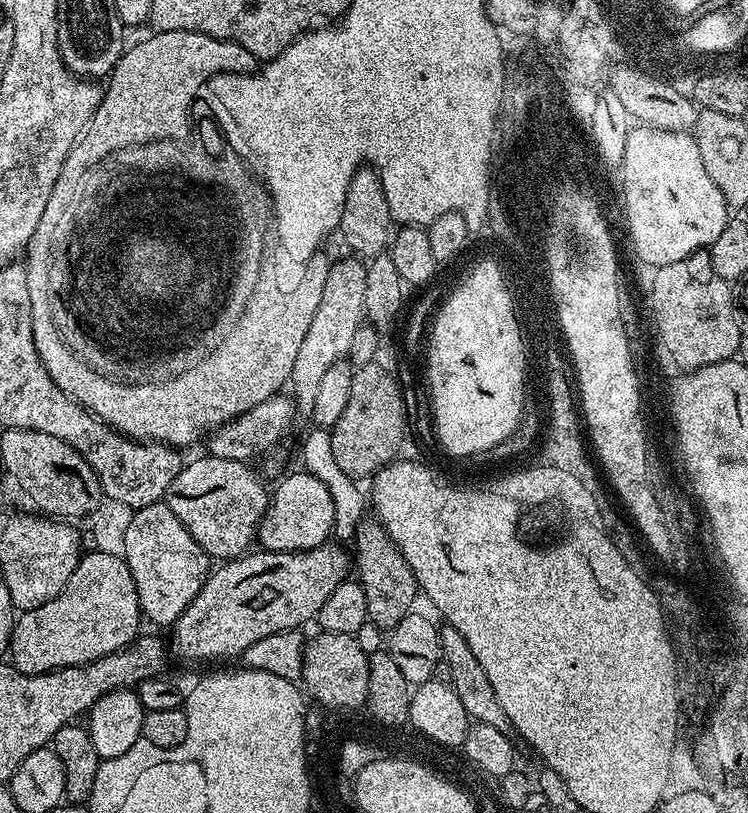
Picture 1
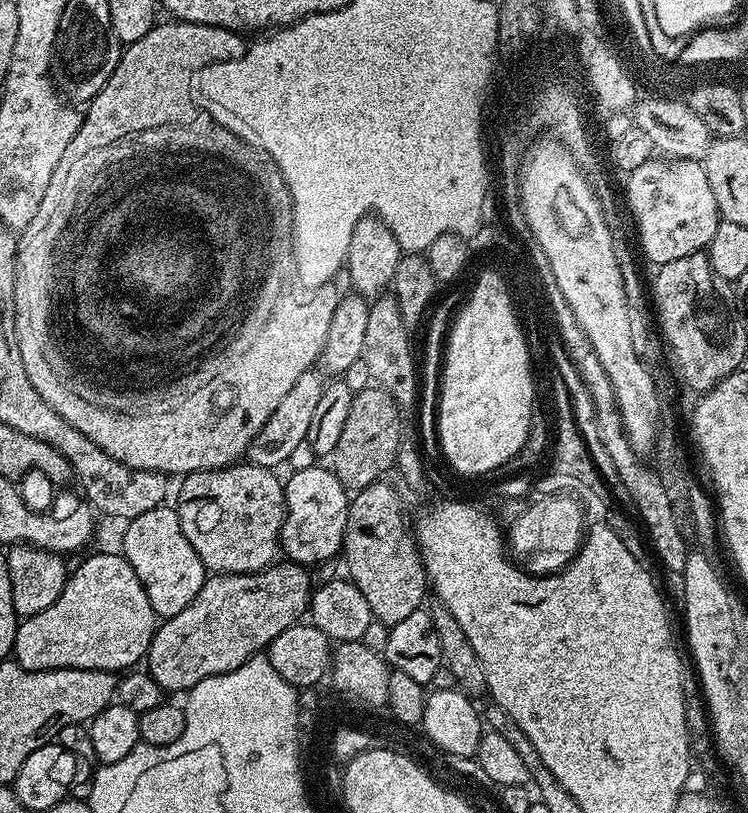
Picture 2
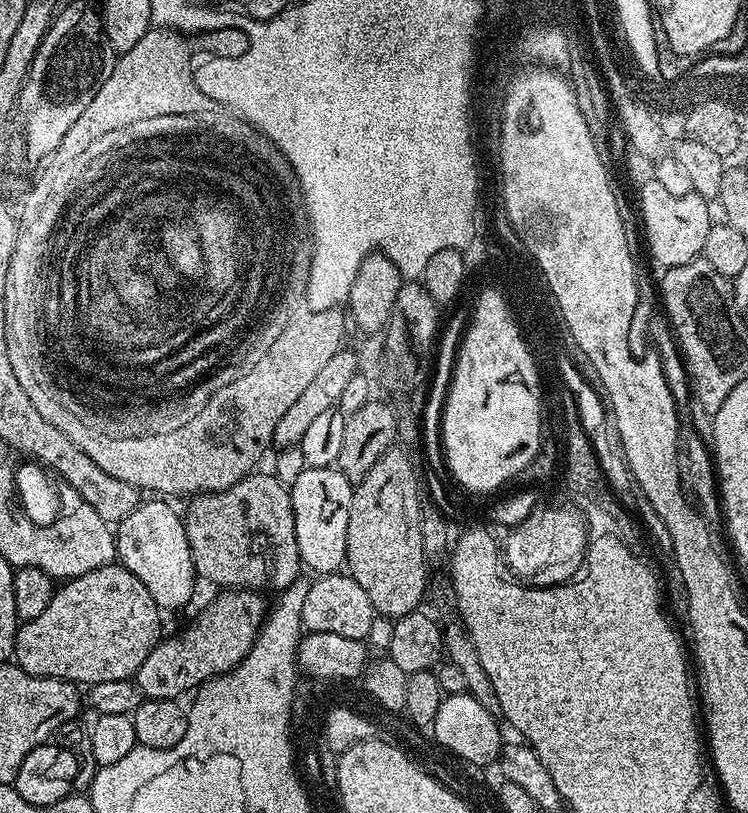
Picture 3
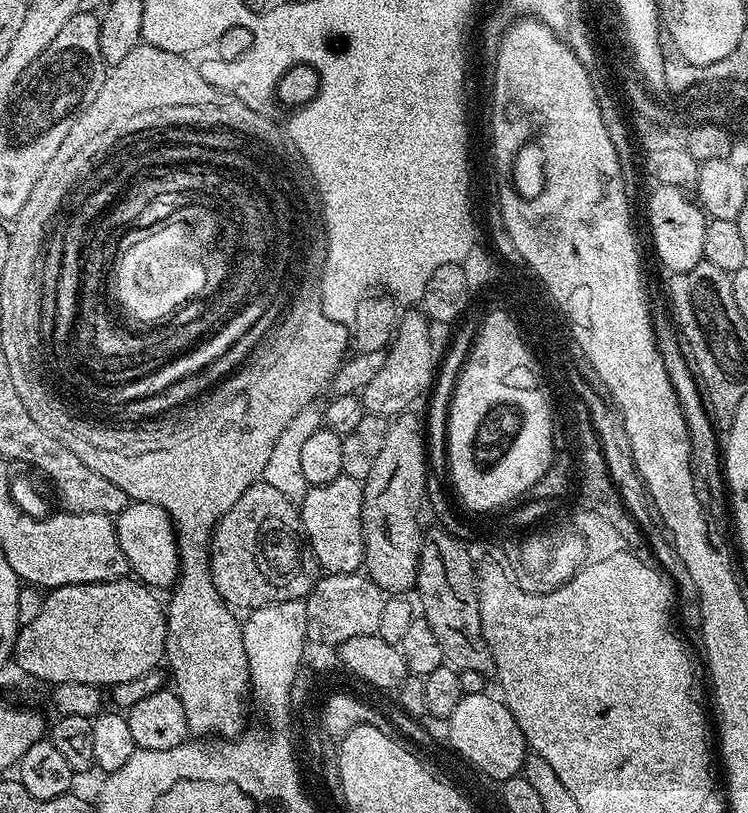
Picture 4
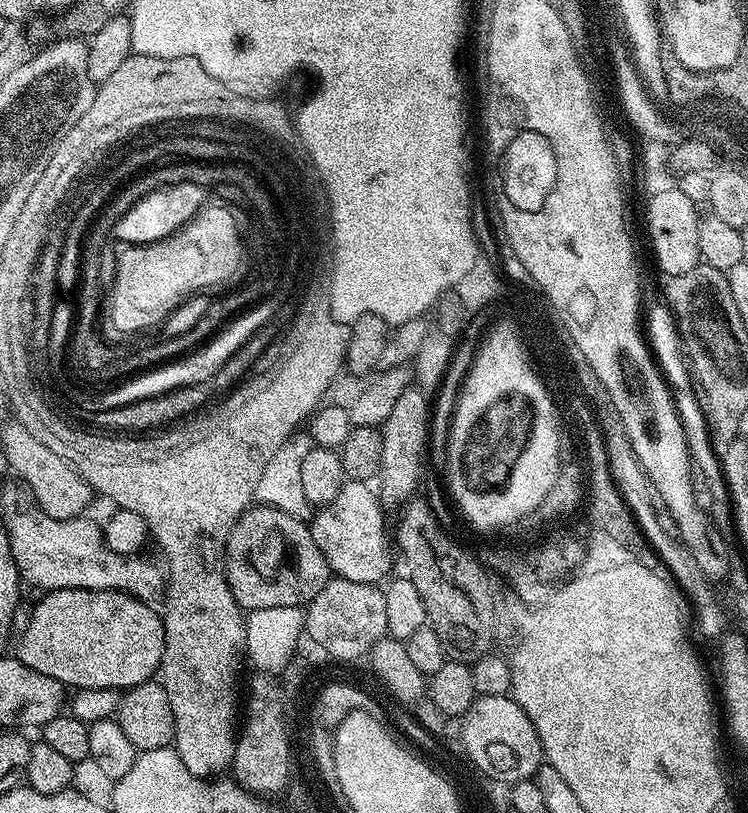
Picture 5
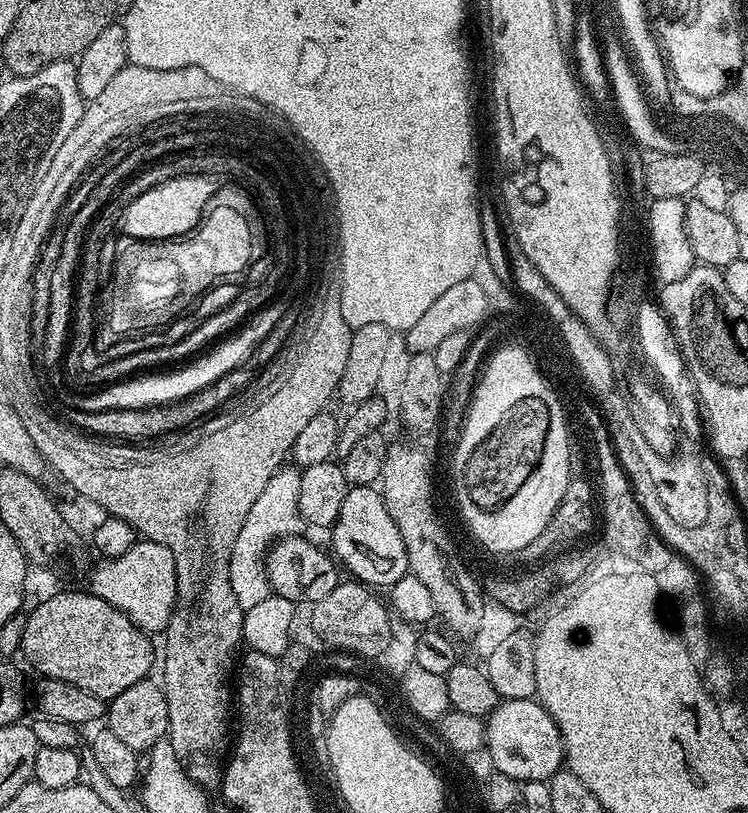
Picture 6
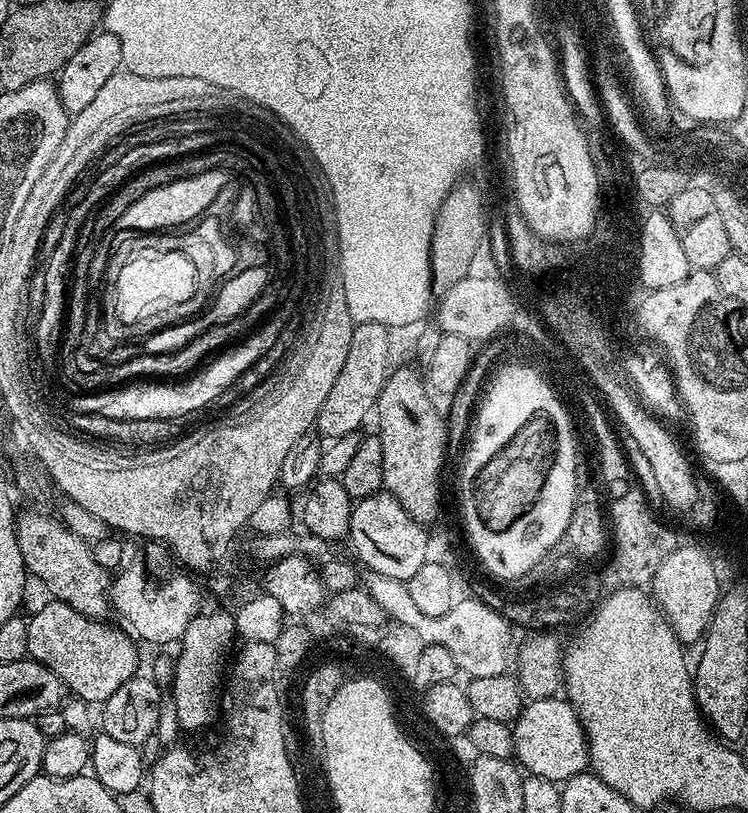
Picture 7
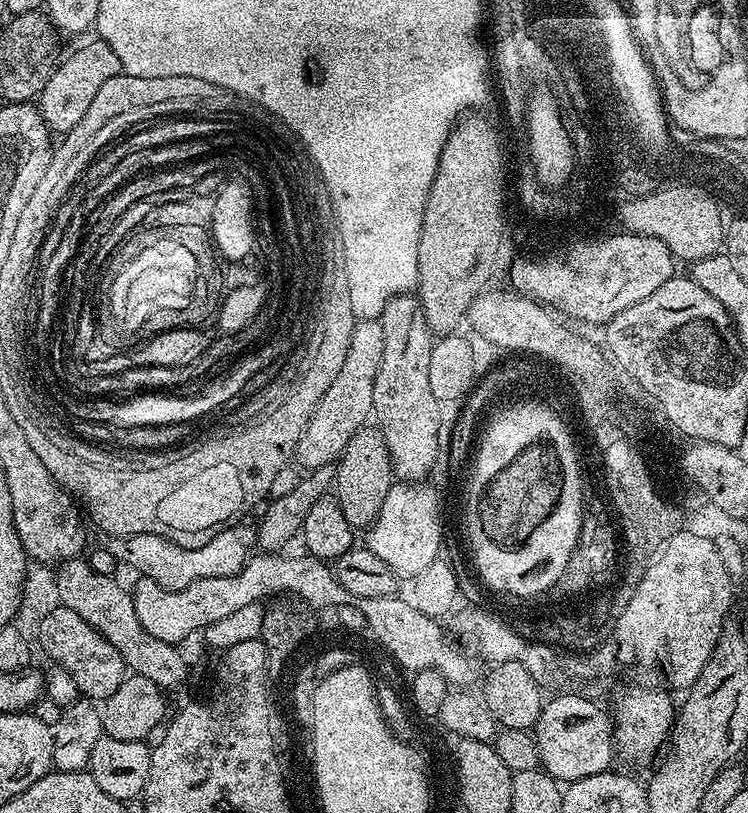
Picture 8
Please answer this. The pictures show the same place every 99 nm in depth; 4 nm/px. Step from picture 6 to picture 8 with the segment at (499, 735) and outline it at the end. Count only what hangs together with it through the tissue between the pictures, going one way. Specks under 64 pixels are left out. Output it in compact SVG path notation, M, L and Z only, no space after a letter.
M553 695L545 703L534 729L540 768L561 782L590 778L590 774L609 771L613 767L612 755L618 752L613 717L609 713L607 716L594 701L578 695Z

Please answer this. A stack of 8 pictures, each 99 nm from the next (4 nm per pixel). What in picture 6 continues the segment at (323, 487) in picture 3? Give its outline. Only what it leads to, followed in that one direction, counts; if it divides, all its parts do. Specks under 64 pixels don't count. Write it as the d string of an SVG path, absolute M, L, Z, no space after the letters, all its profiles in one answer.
M349 487L346 502L342 502L342 510L338 510L330 535L331 555L363 585L384 590L409 573L406 542L402 542L402 534L398 534L398 526L394 526L394 518L390 518L390 510L386 510L383 495L375 487Z

